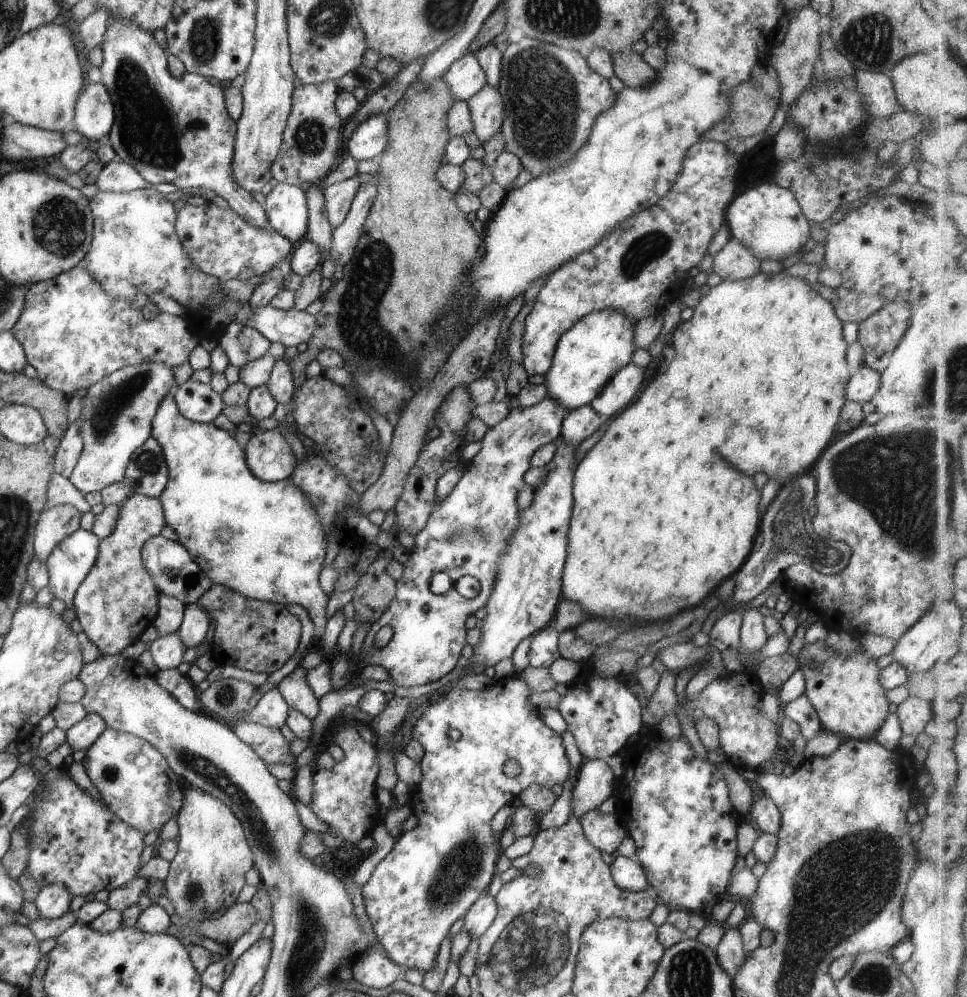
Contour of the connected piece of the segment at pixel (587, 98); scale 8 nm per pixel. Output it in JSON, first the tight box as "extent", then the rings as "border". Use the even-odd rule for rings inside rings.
{"extent":[496,37,616,179],"border":[[[523,37],[516,44],[503,44],[502,45],[502,58],[500,63],[500,78],[496,90],[500,95],[503,106],[503,121],[501,124],[501,134],[505,138],[505,150],[513,154],[519,160],[521,170],[525,169],[531,175],[531,179],[535,179],[545,174],[551,173],[560,167],[566,166],[574,157],[575,154],[585,145],[588,135],[591,133],[594,121],[599,114],[602,114],[607,108],[614,106],[616,94],[610,88],[607,79],[601,78],[595,72],[590,70],[586,64],[585,58],[575,50],[561,49],[551,44],[543,43]]]}

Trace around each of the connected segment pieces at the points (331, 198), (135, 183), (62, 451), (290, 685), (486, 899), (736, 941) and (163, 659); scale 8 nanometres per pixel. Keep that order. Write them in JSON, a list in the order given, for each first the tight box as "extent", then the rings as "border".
[{"extent":[322,174,359,228],"border":[[[357,174],[342,182],[335,182],[322,190],[323,211],[332,228],[342,224],[350,210],[359,186],[356,176]]]},{"extent":[94,158,151,193],"border":[[[117,158],[102,166],[94,184],[99,191],[111,193],[129,193],[151,187],[129,164]]]},{"extent":[52,421,82,478],"border":[[[79,421],[67,426],[52,459],[52,472],[68,478],[82,450],[82,441],[78,436]]]},{"extent":[276,664,318,721],"border":[[[299,664],[278,683],[276,688],[288,709],[300,713],[309,721],[314,720],[318,713],[318,699],[306,684],[305,671]]]},{"extent":[461,892,495,939],"border":[[[483,892],[464,913],[461,929],[466,931],[471,939],[477,939],[494,921],[495,914],[494,896]]]},{"extent":[714,927,745,977],"border":[[[738,927],[724,928],[724,934],[715,948],[714,954],[721,969],[730,977],[742,966],[745,954]]]},{"extent":[147,631,186,671],"border":[[[176,631],[163,637],[157,637],[147,648],[157,671],[176,669],[182,663],[182,655],[186,650],[179,641]]]}]

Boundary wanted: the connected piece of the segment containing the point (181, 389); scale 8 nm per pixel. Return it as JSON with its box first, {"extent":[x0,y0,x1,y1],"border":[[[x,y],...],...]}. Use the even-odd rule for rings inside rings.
{"extent":[172,378,225,423],"border":[[[191,378],[175,387],[172,396],[181,417],[197,423],[212,423],[225,407],[221,396],[211,390],[209,384]]]}

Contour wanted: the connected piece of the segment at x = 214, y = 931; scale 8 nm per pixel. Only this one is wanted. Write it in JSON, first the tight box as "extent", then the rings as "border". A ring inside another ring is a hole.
{"extent":[196,903,258,946],"border":[[[234,903],[219,918],[206,919],[196,925],[201,936],[227,946],[245,934],[258,921],[248,903]]]}

